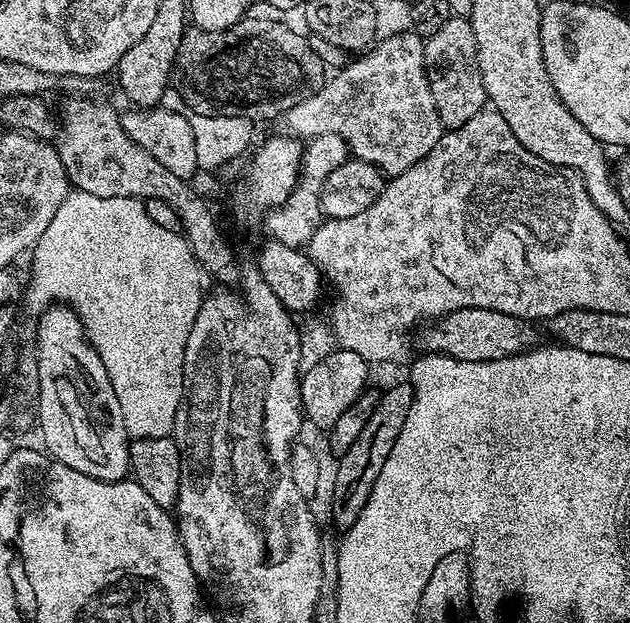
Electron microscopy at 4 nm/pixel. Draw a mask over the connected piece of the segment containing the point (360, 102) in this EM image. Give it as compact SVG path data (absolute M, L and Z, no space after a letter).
M409 30L379 40L370 50L353 58L331 77L325 78L318 93L306 97L306 101L294 105L294 109L283 115L283 123L283 130L301 141L313 139L322 133L338 133L338 137L346 141L349 152L359 162L374 165L377 171L384 172L388 177L406 173L406 169L430 153L444 132L425 72L424 39Z

